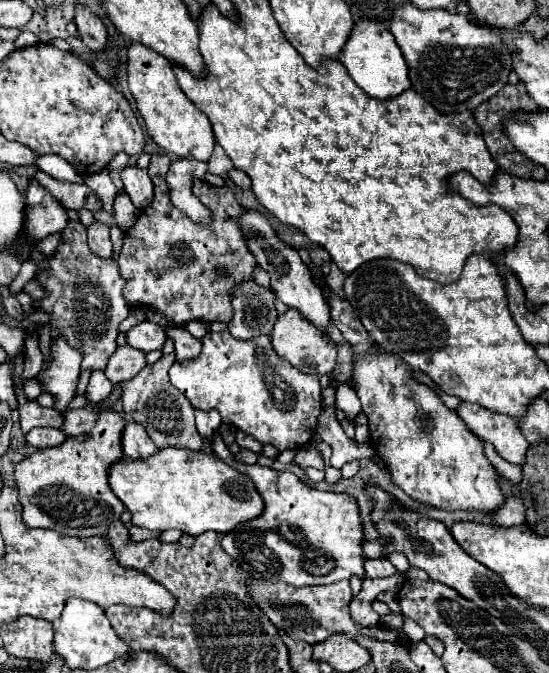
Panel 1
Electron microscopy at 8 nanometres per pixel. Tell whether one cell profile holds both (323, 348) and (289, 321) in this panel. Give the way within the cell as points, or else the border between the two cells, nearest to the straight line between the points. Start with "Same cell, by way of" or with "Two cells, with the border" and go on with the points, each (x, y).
Same cell, by way of (303, 334)

